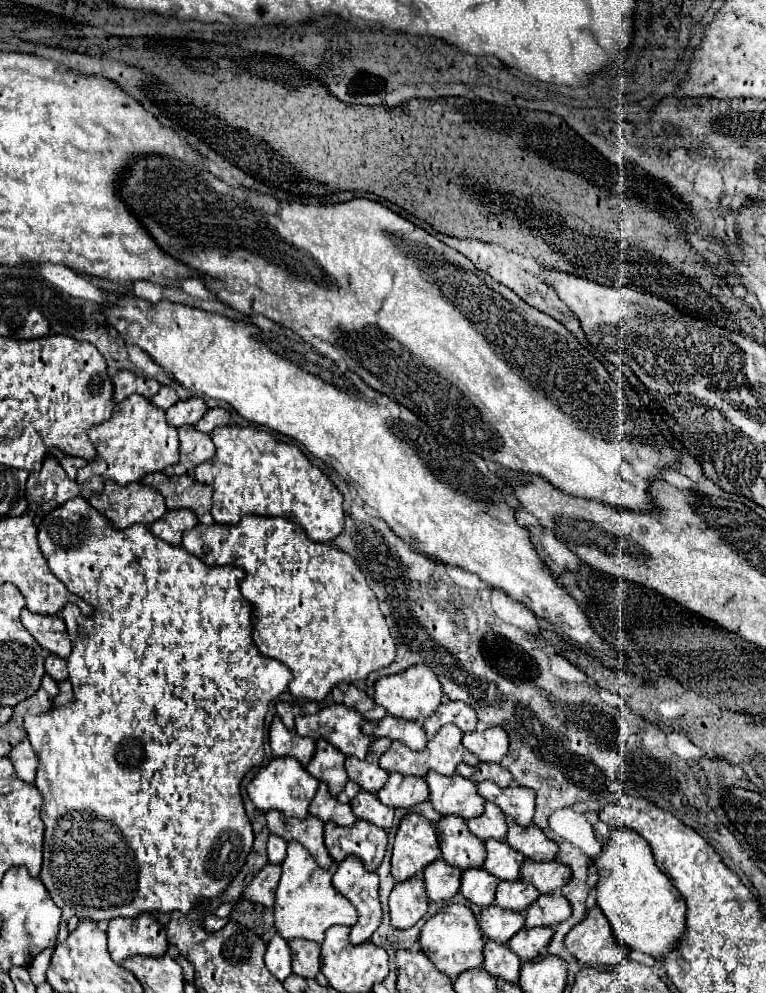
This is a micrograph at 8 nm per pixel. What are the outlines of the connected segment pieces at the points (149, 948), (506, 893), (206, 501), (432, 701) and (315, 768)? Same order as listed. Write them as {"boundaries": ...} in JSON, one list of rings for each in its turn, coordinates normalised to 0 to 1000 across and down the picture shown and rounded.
{"boundaries":[[[[196,918],[178,924],[146,924],[141,931],[141,957],[154,971],[180,961],[211,963],[219,957],[217,937]]],[[[658,886],[650,890],[648,910],[671,918],[684,918],[702,902],[705,898],[695,894],[695,890],[687,890],[681,886],[668,886],[668,888]]],[[[198,475],[183,483],[185,487],[204,491],[214,502],[219,514],[245,512],[253,514],[261,528],[277,528],[274,508],[277,508],[277,489],[261,487],[251,479],[217,479],[214,475]]],[[[543,669],[522,679],[496,683],[488,689],[488,693],[491,693],[491,699],[488,699],[491,709],[496,709],[512,721],[540,725],[540,727],[548,727],[556,721],[561,721],[574,711],[574,705],[577,705],[577,693],[574,693],[574,687],[569,685],[569,679],[554,669]]],[[[423,743],[413,745],[413,759],[405,765],[405,769],[399,771],[399,775],[428,790],[428,796],[433,802],[441,802],[449,794],[449,790],[454,788],[452,775],[449,775],[449,759],[436,753],[433,749],[428,749]]]]}

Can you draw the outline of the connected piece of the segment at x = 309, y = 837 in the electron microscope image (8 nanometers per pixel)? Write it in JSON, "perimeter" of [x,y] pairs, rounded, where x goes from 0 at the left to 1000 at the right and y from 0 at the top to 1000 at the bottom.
{"perimeter":[[[363,816],[347,818],[350,834],[355,840],[371,844],[371,846],[389,846],[394,852],[407,860],[407,864],[415,868],[418,874],[428,874],[433,870],[433,864],[428,862],[423,854],[423,828],[413,822],[402,822],[399,826],[373,824]]]}

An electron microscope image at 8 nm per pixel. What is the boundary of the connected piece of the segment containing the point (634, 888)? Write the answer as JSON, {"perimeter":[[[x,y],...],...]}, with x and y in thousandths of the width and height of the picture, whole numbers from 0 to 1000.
{"perimeter":[[[799,834],[796,844],[786,858],[773,866],[773,872],[781,876],[781,888],[778,888],[778,910],[789,918],[789,922],[796,926],[802,941],[822,955],[843,959],[854,965],[864,965],[872,961],[880,951],[888,947],[896,931],[896,910],[883,892],[875,888],[875,884],[859,876],[851,856],[846,854],[846,848],[825,838],[822,834]]]}

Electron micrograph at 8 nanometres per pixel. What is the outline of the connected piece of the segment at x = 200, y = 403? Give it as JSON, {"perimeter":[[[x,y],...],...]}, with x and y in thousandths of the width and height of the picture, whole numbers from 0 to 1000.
{"perimeter":[[[245,401],[245,403],[235,403],[230,405],[225,411],[217,413],[219,419],[219,427],[232,431],[240,427],[256,427],[266,417],[269,417],[272,409],[264,401]]]}

